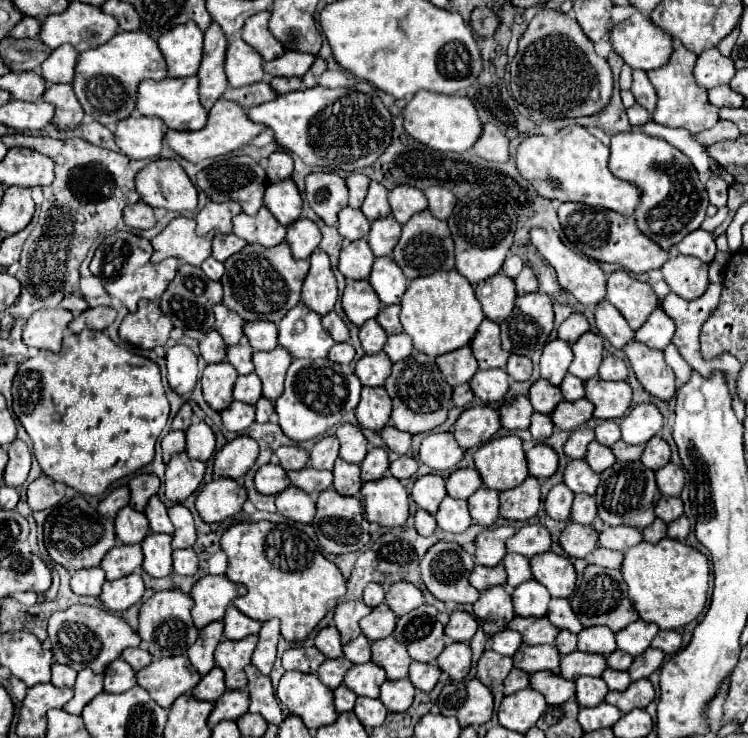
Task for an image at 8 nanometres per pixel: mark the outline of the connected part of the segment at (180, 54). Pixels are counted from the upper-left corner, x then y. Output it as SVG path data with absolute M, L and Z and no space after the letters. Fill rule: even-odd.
M194 21L176 25L158 39L158 47L168 65L168 77L190 77L198 73L202 59L202 31Z

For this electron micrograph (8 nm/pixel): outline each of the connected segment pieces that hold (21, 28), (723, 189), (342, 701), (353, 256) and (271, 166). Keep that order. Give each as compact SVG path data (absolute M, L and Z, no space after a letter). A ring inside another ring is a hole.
M22 17L22 21L12 29L12 35L38 35L40 31L40 21L34 17Z
M710 177L706 183L706 191L708 191L710 203L714 203L716 207L726 205L726 199L728 199L728 183L726 181L722 181L720 177Z
M340 685L340 687L334 691L334 705L336 705L336 711L338 711L338 713L352 711L352 709L354 709L354 703L356 703L356 693L350 691L346 685Z
M360 239L348 243L340 253L338 269L346 279L368 279L374 263L374 255L368 249L368 241Z
M276 151L276 153L270 155L270 163L268 163L268 169L266 169L266 175L268 175L270 183L290 179L292 171L294 171L294 163L292 163L290 153Z

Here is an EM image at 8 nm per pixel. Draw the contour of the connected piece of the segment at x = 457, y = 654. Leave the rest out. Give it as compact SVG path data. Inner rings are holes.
M450 643L438 657L438 667L446 671L454 681L460 681L468 675L472 665L472 651L466 643Z

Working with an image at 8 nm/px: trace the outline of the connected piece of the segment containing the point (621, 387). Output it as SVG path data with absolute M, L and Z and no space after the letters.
M592 377L584 383L586 399L594 403L594 417L618 419L626 413L632 401L632 389L626 381L604 381Z

